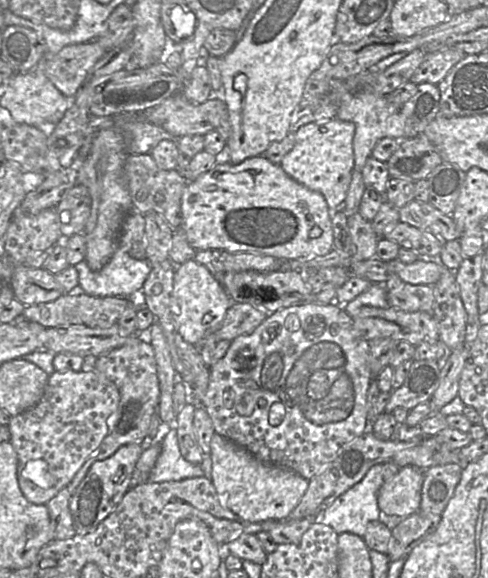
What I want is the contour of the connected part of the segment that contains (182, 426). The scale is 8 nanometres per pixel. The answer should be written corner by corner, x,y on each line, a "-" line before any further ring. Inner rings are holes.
189,400
176,416
175,428
181,455
188,462
201,464
203,453
194,432
193,419
197,405

